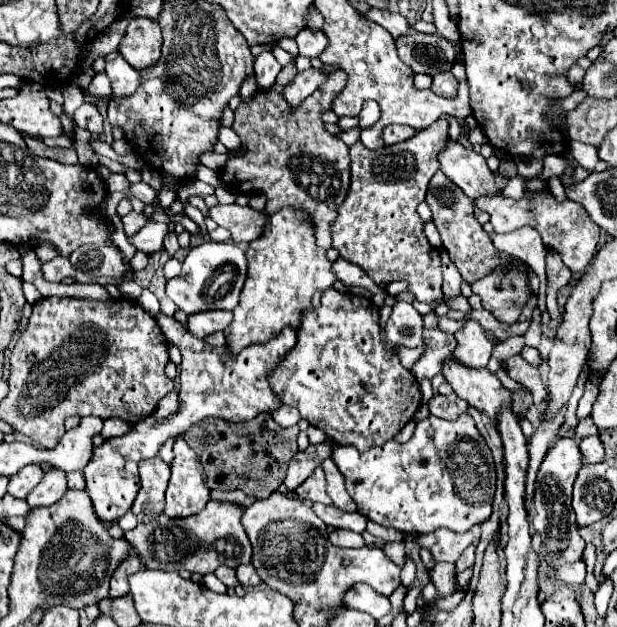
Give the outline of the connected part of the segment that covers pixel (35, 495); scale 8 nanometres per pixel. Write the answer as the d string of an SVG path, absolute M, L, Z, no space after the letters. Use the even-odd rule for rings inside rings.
M50 470L46 472L46 478L26 496L26 502L30 508L50 506L62 498L66 488L66 474L62 470Z

